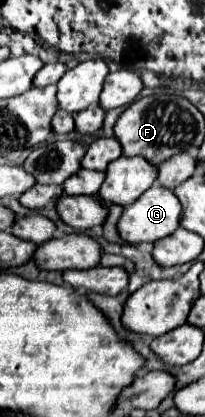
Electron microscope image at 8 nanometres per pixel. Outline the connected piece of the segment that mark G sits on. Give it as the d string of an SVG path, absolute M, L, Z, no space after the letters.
M152 186L134 204L124 208L124 214L118 220L118 232L130 244L156 242L156 240L172 234L180 226L180 214L182 214L182 206L176 198L174 190L168 190L164 186Z

